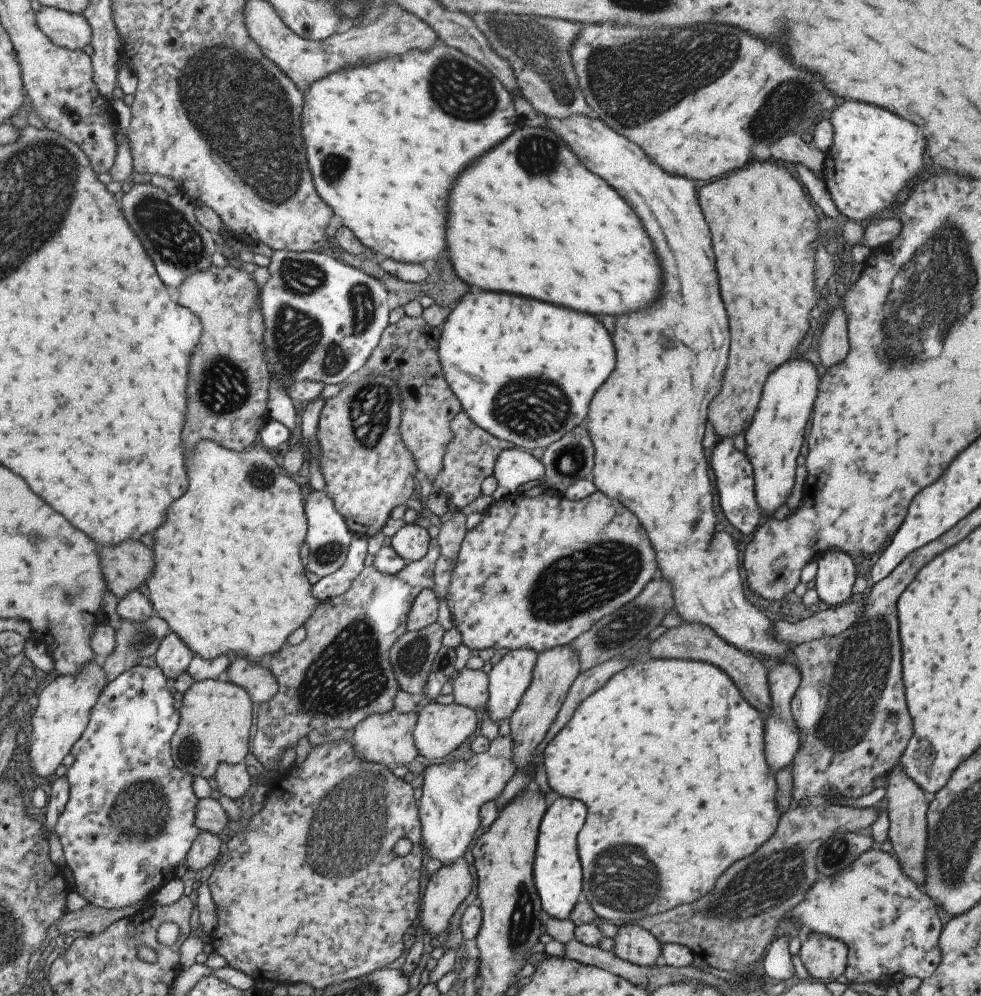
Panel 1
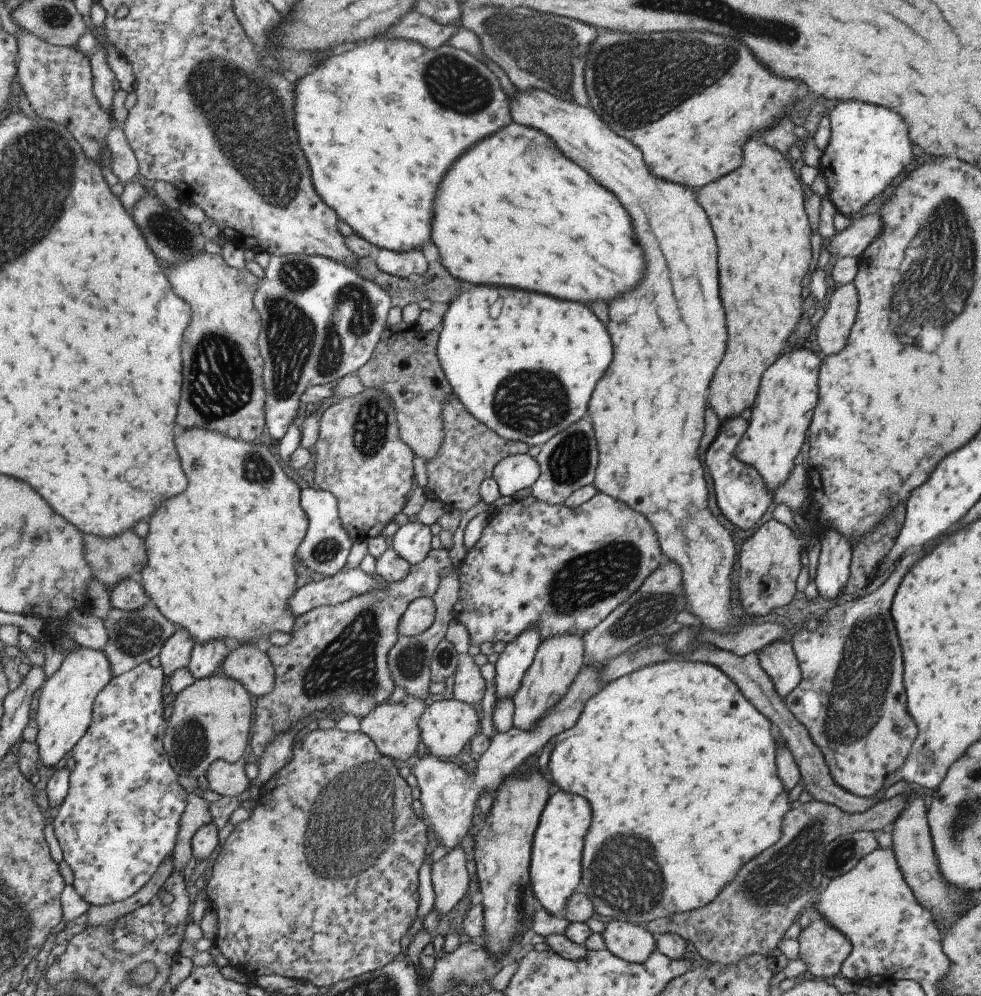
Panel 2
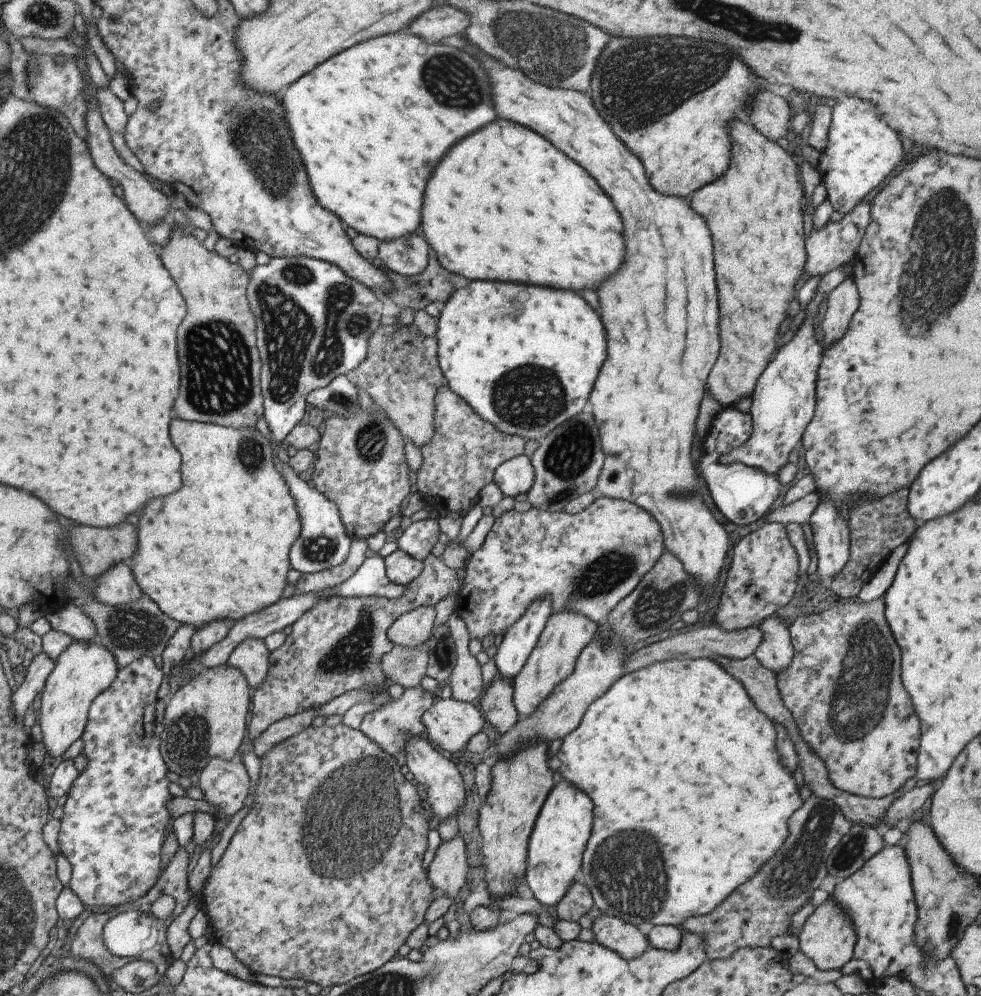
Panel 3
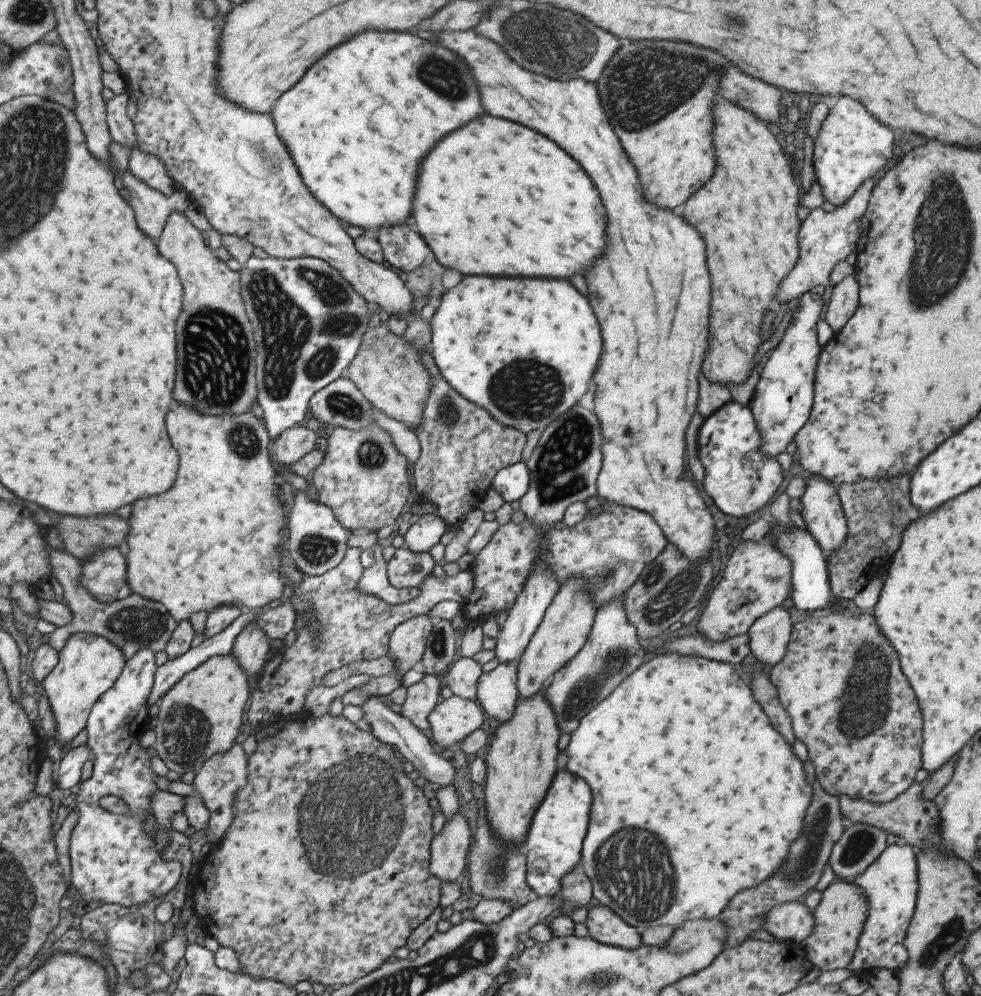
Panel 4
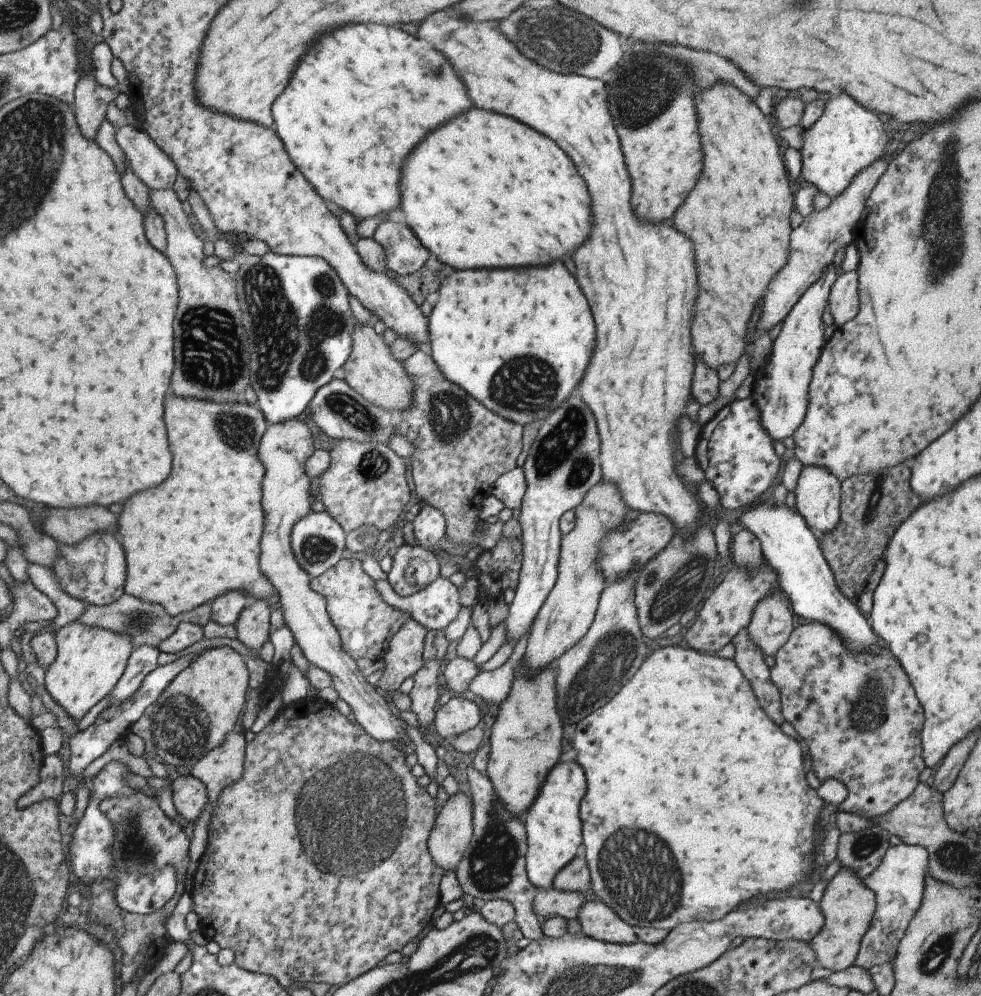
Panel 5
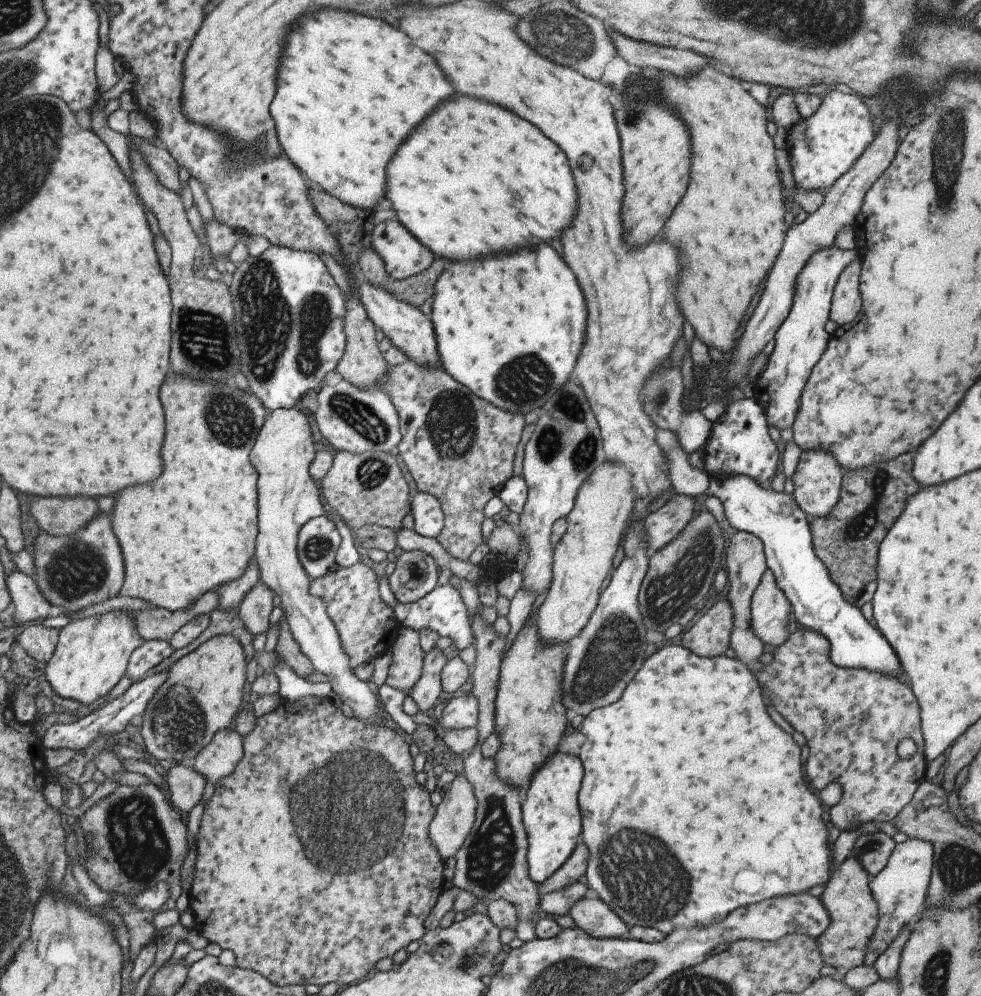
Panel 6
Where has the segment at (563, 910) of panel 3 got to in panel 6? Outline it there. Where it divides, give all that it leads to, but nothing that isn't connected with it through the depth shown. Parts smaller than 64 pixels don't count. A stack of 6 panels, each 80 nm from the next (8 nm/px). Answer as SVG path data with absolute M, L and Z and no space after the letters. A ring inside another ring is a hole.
M579 842L573 852L569 854L569 858L565 860L565 863L554 873L541 883L538 890L538 895L553 892L553 890L560 890L561 888L567 888L571 886L573 882L577 882L577 878L585 874L587 870L587 848L585 844Z

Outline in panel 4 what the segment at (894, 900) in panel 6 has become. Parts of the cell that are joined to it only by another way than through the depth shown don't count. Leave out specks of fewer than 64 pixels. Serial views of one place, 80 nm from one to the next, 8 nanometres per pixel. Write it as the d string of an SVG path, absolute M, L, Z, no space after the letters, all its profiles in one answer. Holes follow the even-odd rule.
M887 845L885 850L859 875L855 883L867 897L868 911L864 920L855 956L845 969L860 978L869 978L873 969L887 969L894 973L906 961L902 945L916 905L918 872L917 849L911 845Z

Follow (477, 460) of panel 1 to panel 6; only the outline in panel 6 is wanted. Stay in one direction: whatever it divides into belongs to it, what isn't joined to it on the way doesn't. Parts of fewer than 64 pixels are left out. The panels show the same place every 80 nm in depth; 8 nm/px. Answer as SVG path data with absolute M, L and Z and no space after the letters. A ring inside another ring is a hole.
M406 359L402 364L387 368L387 376L377 384L395 408L401 435L397 453L403 460L417 492L431 494L442 508L443 528L434 540L457 560L468 560L469 554L483 543L481 523L483 506L496 497L501 484L512 476L514 454L524 426L524 416L505 412L487 400L477 398L448 376L442 368L419 366Z

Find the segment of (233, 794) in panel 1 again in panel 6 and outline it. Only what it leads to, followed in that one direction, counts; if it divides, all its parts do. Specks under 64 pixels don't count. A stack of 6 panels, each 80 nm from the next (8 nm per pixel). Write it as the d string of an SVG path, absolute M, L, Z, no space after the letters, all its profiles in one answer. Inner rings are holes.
M219 730L211 742L201 748L191 761L190 765L197 774L203 776L203 780L212 786L219 784L221 778L229 776L235 770L243 756L242 737L235 730Z

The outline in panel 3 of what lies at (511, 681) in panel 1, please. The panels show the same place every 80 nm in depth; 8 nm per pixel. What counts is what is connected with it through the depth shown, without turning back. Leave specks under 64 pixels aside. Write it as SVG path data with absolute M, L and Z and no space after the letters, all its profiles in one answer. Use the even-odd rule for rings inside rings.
M547 597L533 599L502 636L493 658L498 674L503 675L504 679L514 678L522 669L529 651L534 647L552 612L551 603Z

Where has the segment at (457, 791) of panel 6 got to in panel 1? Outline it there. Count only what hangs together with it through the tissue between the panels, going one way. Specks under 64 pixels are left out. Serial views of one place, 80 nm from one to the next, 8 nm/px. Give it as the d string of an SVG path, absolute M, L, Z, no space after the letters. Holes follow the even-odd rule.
M459 857L450 865L441 865L430 875L423 902L420 903L417 921L424 926L425 931L432 937L443 932L447 927L447 920L461 901L469 894L471 876L463 857Z

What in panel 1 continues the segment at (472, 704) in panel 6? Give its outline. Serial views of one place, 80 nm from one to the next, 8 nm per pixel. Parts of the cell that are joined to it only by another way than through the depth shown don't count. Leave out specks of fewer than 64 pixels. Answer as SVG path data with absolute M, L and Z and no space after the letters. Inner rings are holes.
M432 700L418 712L412 737L419 756L427 760L441 760L449 752L453 752L463 740L467 740L475 732L475 728L477 728L477 716L473 709L455 702L439 704Z

